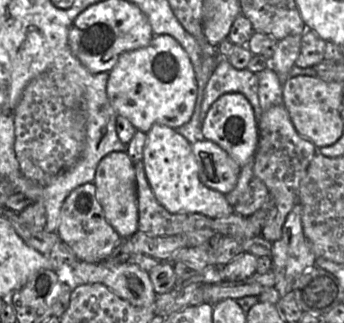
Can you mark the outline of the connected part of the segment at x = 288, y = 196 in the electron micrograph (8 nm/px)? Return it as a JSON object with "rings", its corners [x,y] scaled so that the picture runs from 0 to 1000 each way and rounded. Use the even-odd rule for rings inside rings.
{"rings":[[[826,322],[765,344],[750,381],[750,461],[738,486],[738,548],[756,554],[799,610],[799,638],[779,656],[762,734],[794,752],[811,743],[843,653],[863,625],[872,563],[924,461],[858,399]]]}

